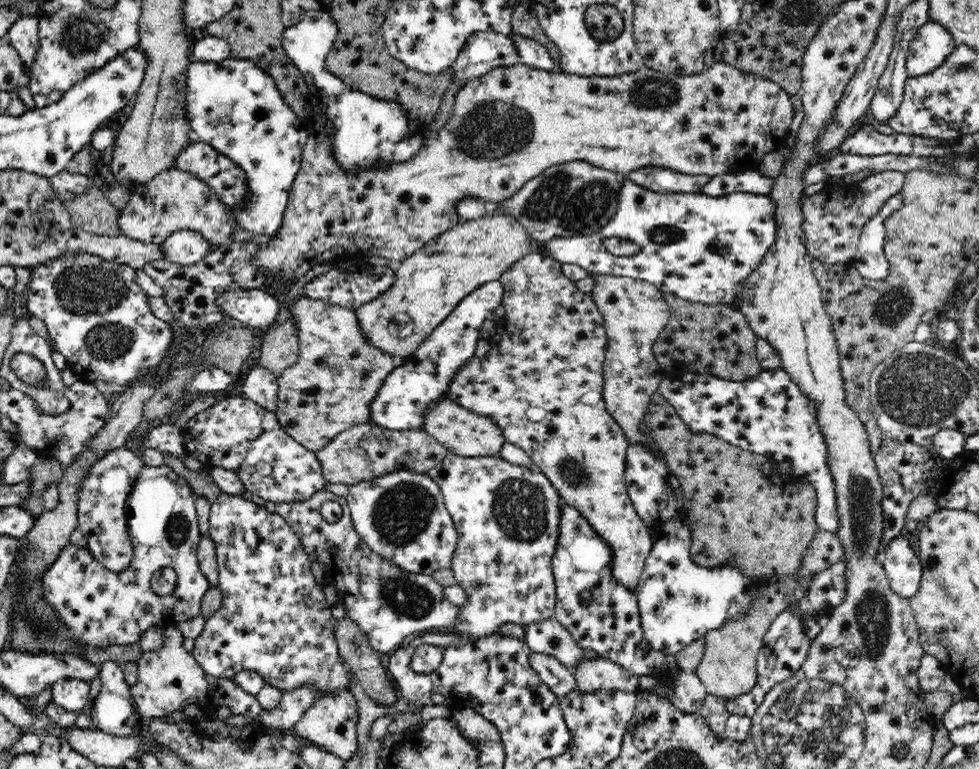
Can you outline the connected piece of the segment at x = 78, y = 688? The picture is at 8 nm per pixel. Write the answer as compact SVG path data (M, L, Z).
M68 678L51 686L52 701L69 712L84 713L90 697L90 684L86 680Z

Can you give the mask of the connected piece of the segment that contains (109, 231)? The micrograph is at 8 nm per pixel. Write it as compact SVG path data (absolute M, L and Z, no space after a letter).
M91 184L84 195L79 195L72 201L63 200L63 206L74 225L85 232L95 236L122 236L119 226L120 210L94 184Z

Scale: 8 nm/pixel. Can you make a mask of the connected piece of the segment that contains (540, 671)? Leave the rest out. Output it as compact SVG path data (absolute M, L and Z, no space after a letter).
M531 652L529 655L531 668L535 670L538 677L546 684L558 699L565 698L570 692L577 688L574 672L564 667L554 657Z

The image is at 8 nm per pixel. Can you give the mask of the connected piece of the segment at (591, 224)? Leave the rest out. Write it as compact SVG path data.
M586 161L556 164L528 180L512 198L501 202L499 212L518 218L536 245L555 237L589 236L598 233L618 211L625 178L622 173L600 169Z

